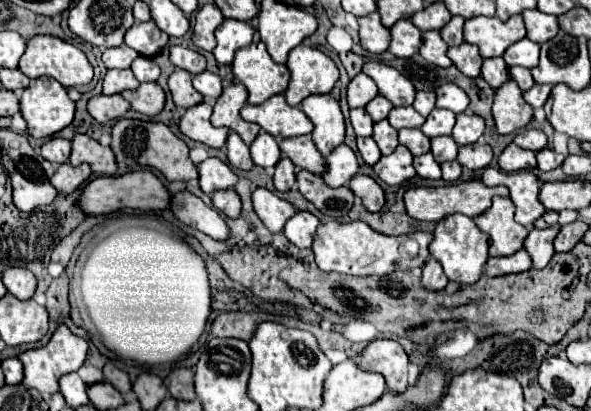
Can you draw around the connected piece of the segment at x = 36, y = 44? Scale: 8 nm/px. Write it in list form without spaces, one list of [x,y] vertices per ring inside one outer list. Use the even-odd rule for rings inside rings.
[[[34,35],[26,43],[26,51],[20,59],[20,71],[30,79],[52,77],[64,87],[86,85],[86,83],[92,81],[92,65],[88,63],[86,55],[78,47],[62,41],[60,37],[52,37],[52,35]]]

